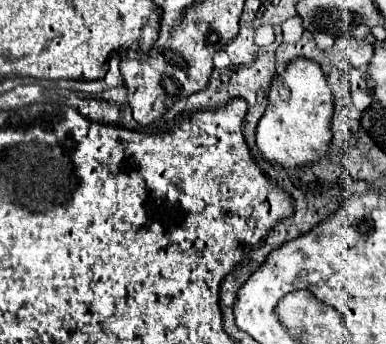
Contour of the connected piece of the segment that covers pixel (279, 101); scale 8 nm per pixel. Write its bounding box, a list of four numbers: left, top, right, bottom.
[257,59,333,171]

